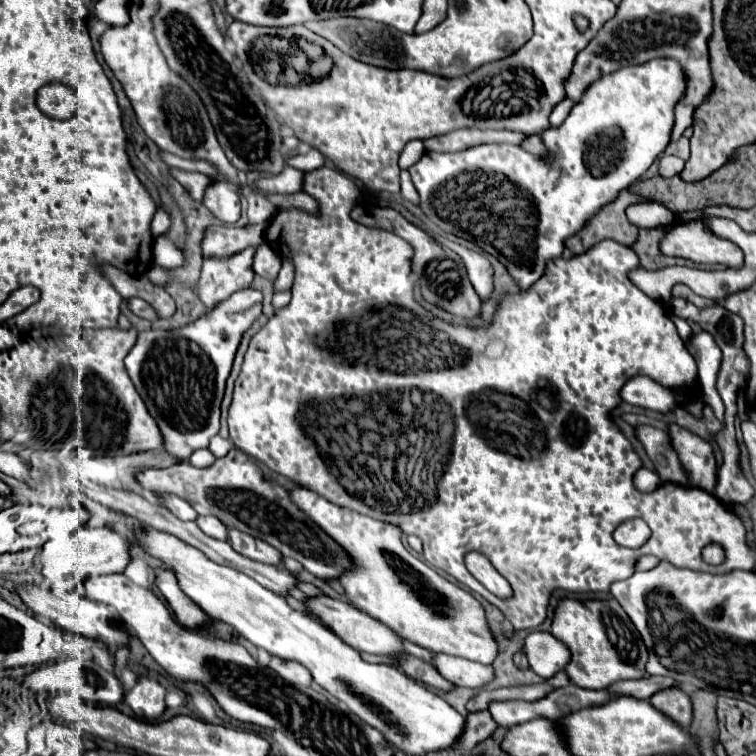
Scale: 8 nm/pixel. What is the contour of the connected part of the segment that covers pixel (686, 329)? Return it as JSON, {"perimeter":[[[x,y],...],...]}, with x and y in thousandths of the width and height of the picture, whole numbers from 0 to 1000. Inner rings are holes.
{"perimeter":[[[885,414],[885,422],[893,427],[893,433],[896,433],[896,438],[898,438],[898,446],[901,446],[903,451],[909,451],[909,446],[914,446],[914,433],[911,433],[911,427],[909,427],[906,422],[901,422],[901,419],[888,417],[888,414]]]}

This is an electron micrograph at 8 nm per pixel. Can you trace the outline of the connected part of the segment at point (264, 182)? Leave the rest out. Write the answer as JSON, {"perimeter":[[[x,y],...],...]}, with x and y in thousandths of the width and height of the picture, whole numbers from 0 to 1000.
{"perimeter":[[[380,221],[374,229],[364,234],[343,237],[337,247],[345,250],[348,255],[393,255],[401,250],[401,231],[403,229],[390,221]]]}

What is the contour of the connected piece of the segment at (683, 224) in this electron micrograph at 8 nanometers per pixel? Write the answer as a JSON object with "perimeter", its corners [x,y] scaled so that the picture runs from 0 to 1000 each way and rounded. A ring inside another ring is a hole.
{"perimeter":[[[927,290],[896,292],[872,319],[872,329],[880,337],[906,340],[917,348],[954,348],[962,353],[980,353],[980,329],[946,311]]]}

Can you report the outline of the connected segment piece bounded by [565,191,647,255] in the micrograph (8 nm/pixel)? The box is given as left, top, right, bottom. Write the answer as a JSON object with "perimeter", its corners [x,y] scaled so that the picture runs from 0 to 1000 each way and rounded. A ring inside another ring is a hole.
{"perimeter":[[[821,253],[816,263],[800,271],[790,284],[784,284],[766,308],[753,313],[747,319],[747,327],[753,327],[761,337],[769,337],[771,332],[798,319],[800,313],[819,319],[824,324],[835,324],[843,316],[843,311],[837,311],[837,295],[832,295],[832,290],[827,287],[827,276],[832,271],[853,269],[853,266],[856,263],[848,258]]]}

